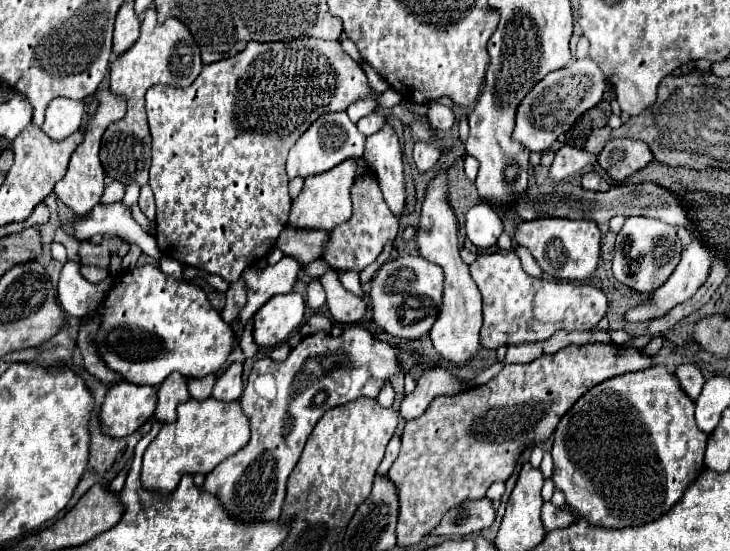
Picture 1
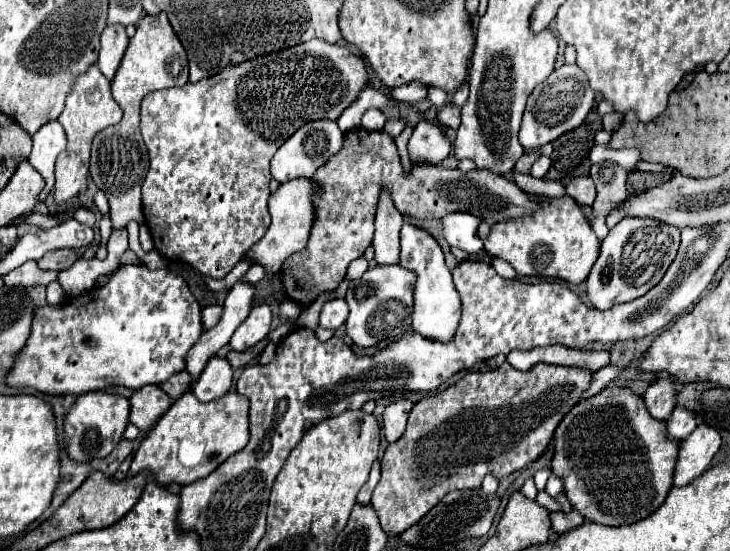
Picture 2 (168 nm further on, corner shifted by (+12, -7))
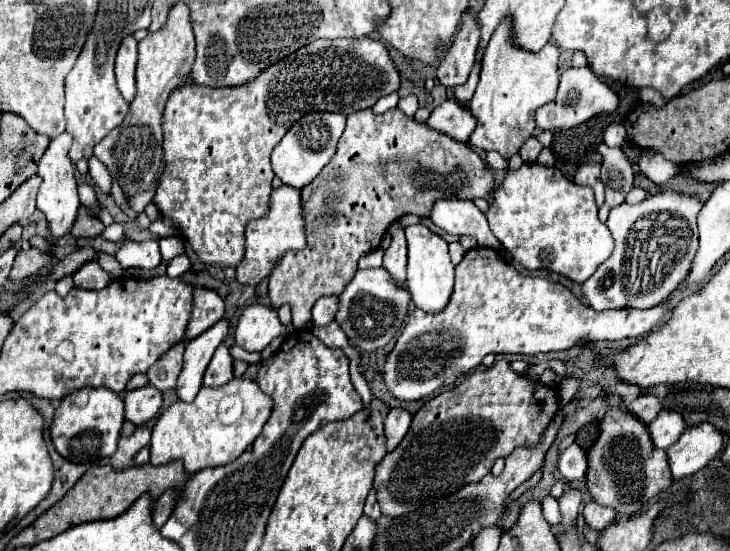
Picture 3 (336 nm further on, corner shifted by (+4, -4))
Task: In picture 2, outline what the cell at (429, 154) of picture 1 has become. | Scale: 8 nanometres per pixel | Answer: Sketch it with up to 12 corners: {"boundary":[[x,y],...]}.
{"boundary":[[434,121],[414,127],[408,151],[414,163],[440,163],[452,143]]}

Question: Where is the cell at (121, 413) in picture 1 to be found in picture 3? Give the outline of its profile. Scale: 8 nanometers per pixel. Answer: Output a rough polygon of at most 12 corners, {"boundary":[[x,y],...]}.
{"boundary":[[108,388],[68,394],[50,434],[76,464],[116,452],[124,400]]}

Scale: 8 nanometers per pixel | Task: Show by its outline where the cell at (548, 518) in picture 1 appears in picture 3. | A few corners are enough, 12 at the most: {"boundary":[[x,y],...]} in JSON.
{"boundary":[[586,502],[582,516],[588,528],[602,530],[616,518],[614,510]]}

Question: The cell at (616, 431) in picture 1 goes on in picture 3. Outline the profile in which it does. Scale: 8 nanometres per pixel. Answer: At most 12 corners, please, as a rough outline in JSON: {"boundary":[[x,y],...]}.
{"boundary":[[624,406],[586,450],[596,504],[636,516],[672,486],[668,454]]}

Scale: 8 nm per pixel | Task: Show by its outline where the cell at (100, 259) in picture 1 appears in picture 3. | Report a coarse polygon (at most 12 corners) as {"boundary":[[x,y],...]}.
{"boundary":[[38,248],[20,250],[10,280],[36,274],[54,254]]}

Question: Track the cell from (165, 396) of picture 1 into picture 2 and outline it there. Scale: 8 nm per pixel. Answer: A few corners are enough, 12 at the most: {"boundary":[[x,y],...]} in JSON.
{"boundary":[[158,385],[130,397],[130,423],[152,429],[168,411],[170,397]]}

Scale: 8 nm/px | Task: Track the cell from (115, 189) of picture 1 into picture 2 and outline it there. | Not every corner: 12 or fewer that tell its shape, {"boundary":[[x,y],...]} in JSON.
{"boundary":[[86,207],[74,211],[74,219],[90,225],[96,225],[96,215]]}

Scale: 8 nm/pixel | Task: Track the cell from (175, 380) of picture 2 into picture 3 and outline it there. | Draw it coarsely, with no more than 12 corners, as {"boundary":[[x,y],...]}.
{"boundary":[[184,346],[160,358],[148,380],[160,392],[174,390]]}

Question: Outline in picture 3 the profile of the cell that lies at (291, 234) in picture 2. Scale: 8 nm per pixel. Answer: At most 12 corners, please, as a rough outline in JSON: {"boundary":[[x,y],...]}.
{"boundary":[[282,184],[246,226],[236,280],[256,286],[306,246],[300,190]]}

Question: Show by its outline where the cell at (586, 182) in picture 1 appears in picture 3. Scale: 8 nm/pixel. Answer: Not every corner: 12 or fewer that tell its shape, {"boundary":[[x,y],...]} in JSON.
{"boundary":[[580,166],[574,182],[590,186],[598,206],[604,202],[600,166]]}

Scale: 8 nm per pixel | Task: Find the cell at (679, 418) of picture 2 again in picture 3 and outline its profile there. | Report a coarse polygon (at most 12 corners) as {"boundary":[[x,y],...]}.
{"boundary":[[662,410],[650,422],[656,448],[670,448],[688,428],[674,410]]}

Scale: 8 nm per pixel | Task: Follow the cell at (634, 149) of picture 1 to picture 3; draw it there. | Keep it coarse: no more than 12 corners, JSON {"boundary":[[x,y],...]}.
{"boundary":[[600,144],[606,200],[600,222],[632,190],[632,162],[622,148]]}

